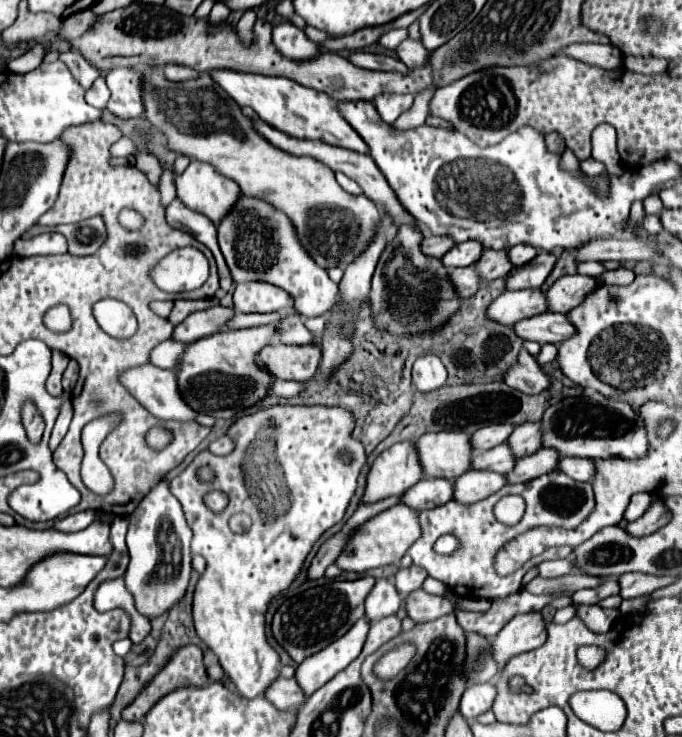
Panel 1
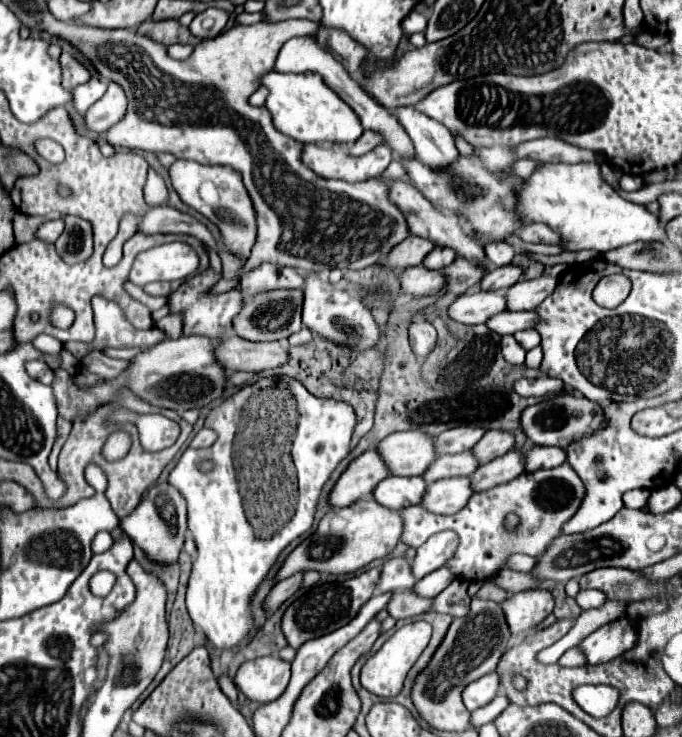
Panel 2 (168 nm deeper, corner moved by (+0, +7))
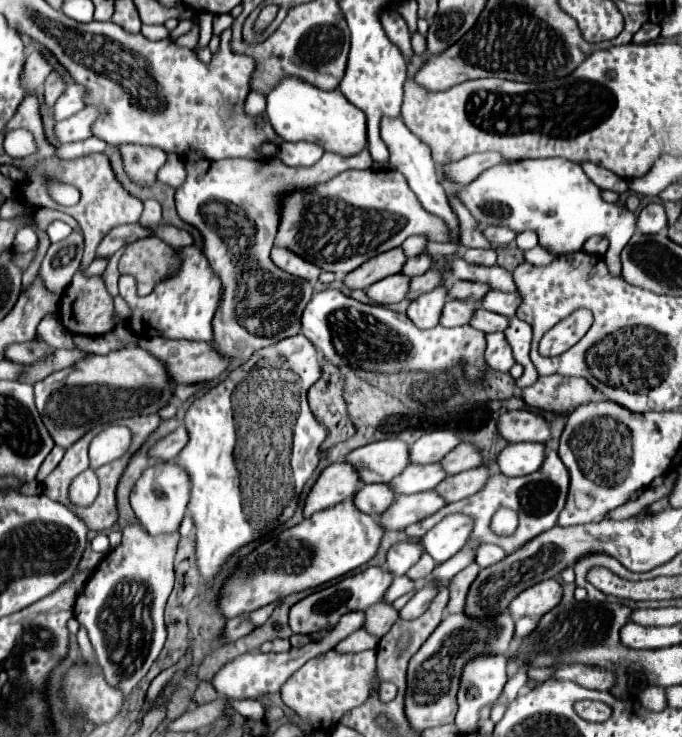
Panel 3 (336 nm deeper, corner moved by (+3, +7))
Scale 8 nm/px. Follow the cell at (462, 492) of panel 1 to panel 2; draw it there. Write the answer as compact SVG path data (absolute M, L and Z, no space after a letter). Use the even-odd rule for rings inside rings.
M445 478L427 486L421 506L431 514L455 514L467 504L471 494L469 478Z

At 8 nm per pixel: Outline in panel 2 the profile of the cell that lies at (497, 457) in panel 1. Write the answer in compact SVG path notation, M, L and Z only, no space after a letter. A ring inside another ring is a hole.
M471 450L461 454L447 454L439 456L423 474L421 478L431 484L441 478L457 478L457 476L471 476L479 468L475 456L471 456Z

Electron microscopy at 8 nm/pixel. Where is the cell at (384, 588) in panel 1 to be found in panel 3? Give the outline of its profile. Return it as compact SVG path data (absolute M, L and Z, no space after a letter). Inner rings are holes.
M398 542L388 550L386 570L392 572L392 576L404 576L420 558L422 546L414 542Z

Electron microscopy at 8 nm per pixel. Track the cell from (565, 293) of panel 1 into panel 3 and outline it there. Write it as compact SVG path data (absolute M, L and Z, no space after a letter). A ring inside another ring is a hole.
M490 290L484 300L482 300L482 308L508 316L512 318L516 314L520 306L520 292L500 292L500 290Z

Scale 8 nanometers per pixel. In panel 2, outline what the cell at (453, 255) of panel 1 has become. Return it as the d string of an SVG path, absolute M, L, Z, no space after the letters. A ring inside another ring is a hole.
M433 248L425 260L423 266L429 270L443 270L447 264L451 264L455 260L455 252L451 248Z

